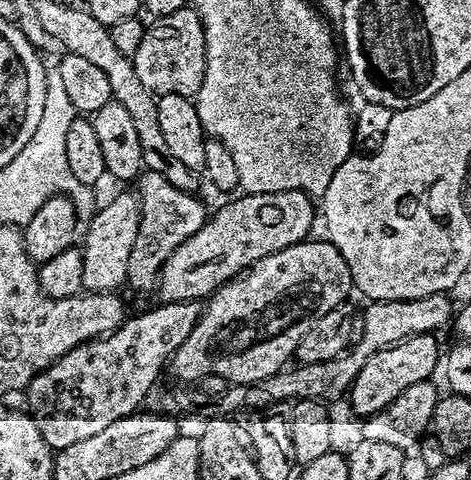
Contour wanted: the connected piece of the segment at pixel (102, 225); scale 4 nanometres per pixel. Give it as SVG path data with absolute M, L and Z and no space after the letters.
M138 193L115 194L107 203L100 205L86 223L87 235L82 235L83 267L81 280L83 290L96 294L109 294L118 291L127 281L129 255L141 224L141 204Z

